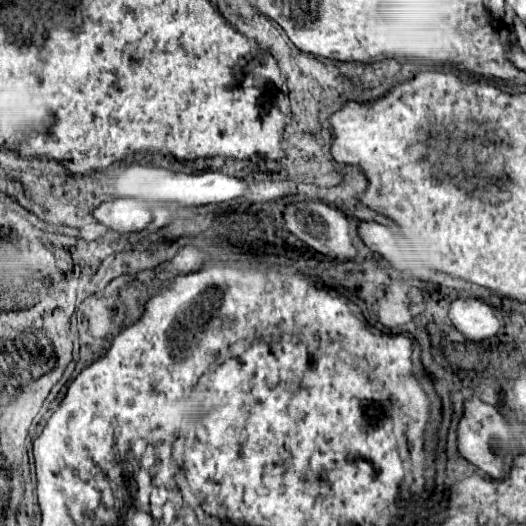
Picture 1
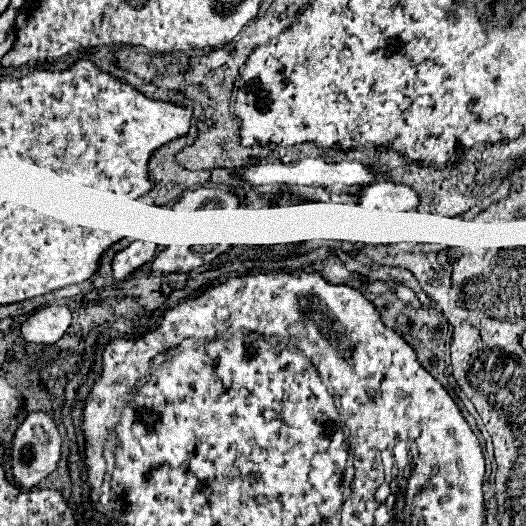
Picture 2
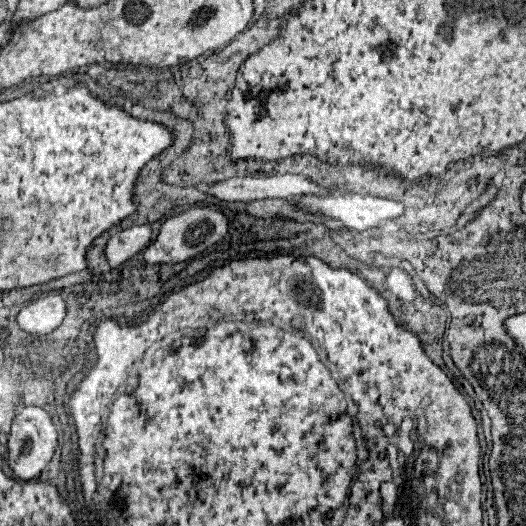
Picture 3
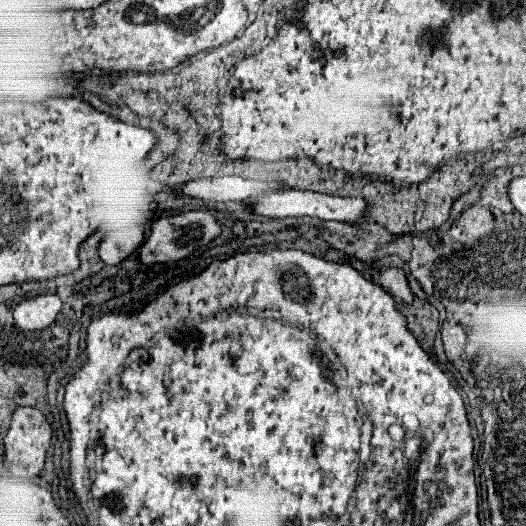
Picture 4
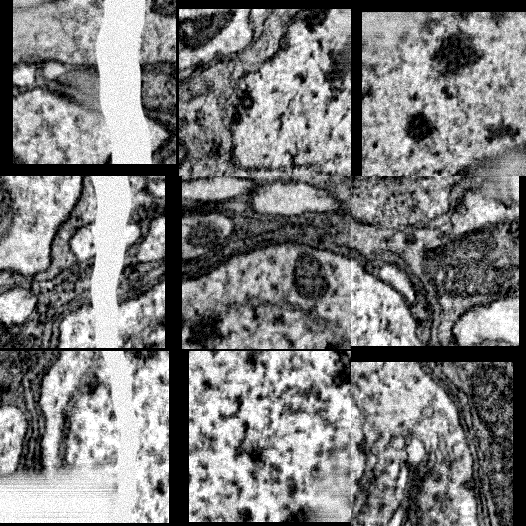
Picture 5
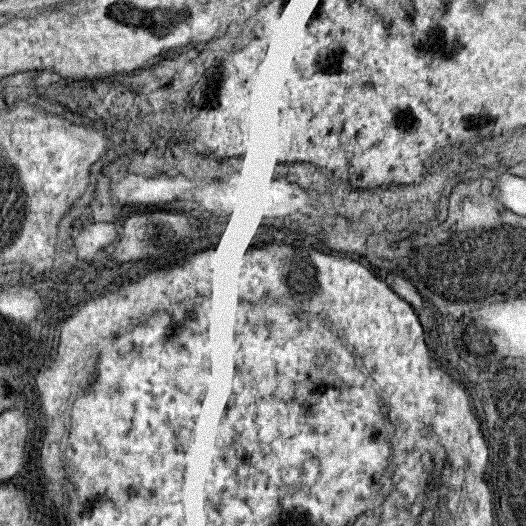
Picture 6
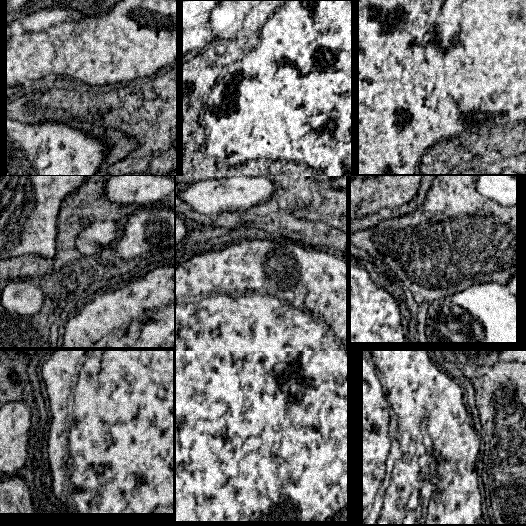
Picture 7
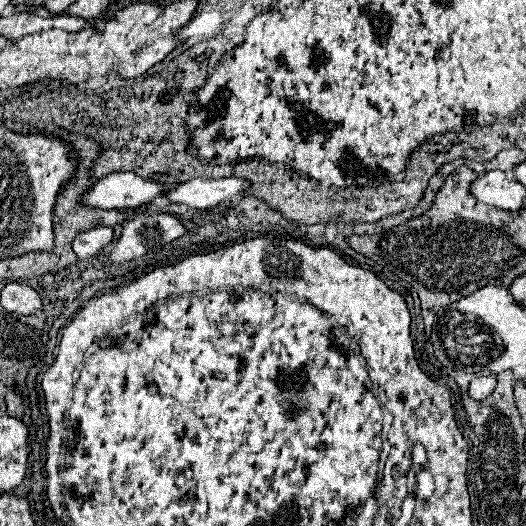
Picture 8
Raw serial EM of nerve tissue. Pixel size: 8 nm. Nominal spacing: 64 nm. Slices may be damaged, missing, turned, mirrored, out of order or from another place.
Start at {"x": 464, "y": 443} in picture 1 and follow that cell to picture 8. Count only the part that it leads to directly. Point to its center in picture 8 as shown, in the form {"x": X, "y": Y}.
{"x": 4, "y": 460}

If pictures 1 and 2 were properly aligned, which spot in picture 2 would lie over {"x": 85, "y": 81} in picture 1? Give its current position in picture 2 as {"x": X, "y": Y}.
{"x": 442, "y": 69}

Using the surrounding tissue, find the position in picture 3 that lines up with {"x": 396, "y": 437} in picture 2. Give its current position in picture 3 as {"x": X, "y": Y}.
{"x": 398, "y": 423}

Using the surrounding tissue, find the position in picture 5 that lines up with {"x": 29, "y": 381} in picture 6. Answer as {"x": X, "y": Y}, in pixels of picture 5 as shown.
{"x": 24, "y": 381}

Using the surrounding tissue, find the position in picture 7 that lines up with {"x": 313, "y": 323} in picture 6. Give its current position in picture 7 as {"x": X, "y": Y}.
{"x": 298, "y": 321}

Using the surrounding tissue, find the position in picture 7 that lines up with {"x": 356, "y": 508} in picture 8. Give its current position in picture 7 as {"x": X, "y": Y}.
{"x": 368, "y": 505}

